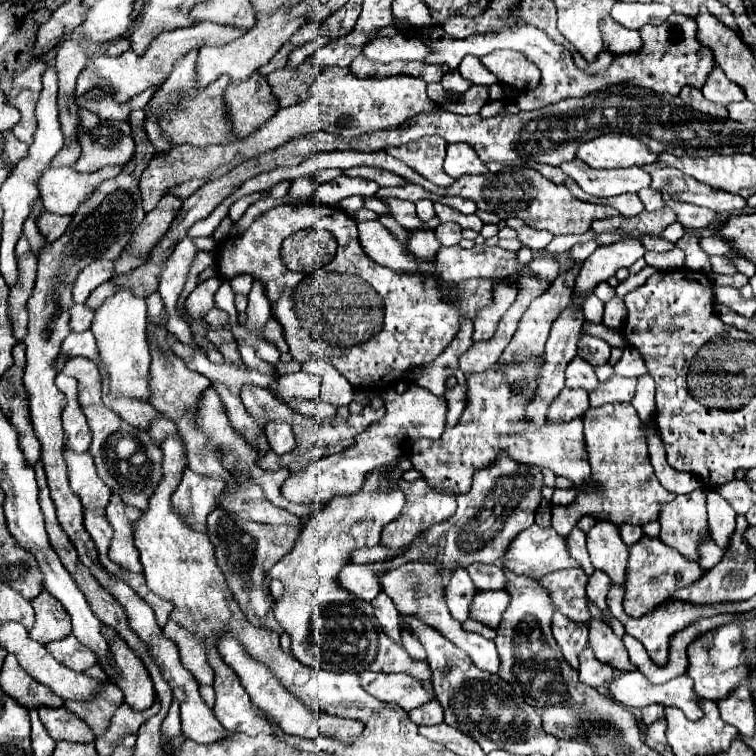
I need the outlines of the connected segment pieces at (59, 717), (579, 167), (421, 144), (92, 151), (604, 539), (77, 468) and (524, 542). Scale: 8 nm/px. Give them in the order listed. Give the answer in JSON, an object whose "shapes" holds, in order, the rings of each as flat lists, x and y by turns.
{"shapes":[[[39,708,39,718,47,728,53,740,69,740,69,742,93,742,93,730,67,708]],[[571,160,563,162,561,168,581,186,583,192,593,196,619,196,651,186,651,176,635,166,627,170,595,170,585,162]],[[419,140,419,142,403,144,403,146,387,146,385,152,405,162,409,168,413,168,417,174,425,176,429,182,437,186,449,186,453,182,453,178,447,176,443,170,445,146,435,148,427,140]],[[79,110,79,142,81,142,81,156,73,164,75,172,93,172,103,166,125,166,131,156,135,154,135,144,131,138,131,128,127,122,105,122,97,118,93,112]],[[597,522,587,532,587,550,595,568,603,570,613,584,625,586,629,546,621,540,619,530,611,522]],[[65,446,65,462,71,490,81,498,83,508,93,510,97,514,105,514,111,490,107,490,105,482,97,476,91,454,73,452]],[[535,524,529,526,527,530,523,530,511,542,511,546,505,554,505,564,515,574,523,574,523,576,531,576,531,578,543,578,545,574,551,574,555,570,579,568,579,562,575,558,571,558,571,554,569,554,565,536,559,536,553,528,541,528,541,526,535,526]]]}

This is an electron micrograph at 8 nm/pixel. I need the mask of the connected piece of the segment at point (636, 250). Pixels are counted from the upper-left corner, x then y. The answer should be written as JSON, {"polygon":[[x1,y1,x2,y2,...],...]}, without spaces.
{"polygon":[[623,240,611,246,599,246,585,262,575,280,575,290,585,292,595,288,599,282,613,276,619,268,629,268,633,262,643,258,645,246,641,240]]}

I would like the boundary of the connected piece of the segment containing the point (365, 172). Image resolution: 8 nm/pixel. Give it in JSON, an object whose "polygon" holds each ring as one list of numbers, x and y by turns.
{"polygon":[[349,168,345,170,347,176,357,176,357,178,371,178,375,180,379,186,403,186,405,180,393,172,387,172,387,170,379,170,379,168]]}

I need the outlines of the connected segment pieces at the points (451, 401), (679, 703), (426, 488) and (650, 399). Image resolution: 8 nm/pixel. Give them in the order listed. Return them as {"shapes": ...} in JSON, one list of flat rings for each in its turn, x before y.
{"shapes":[[[459,382,455,388,445,392,445,400,447,400,447,426,455,426,455,422,459,420,459,414,463,412,463,402,465,402,465,394,463,394,465,386,463,382]],[[623,672,621,676,607,682,609,698,625,708,643,708,649,704,675,706,695,720,703,714,697,706,699,696,691,686,691,678,679,676,665,684,651,684,641,672]],[[419,478,415,480,413,484,411,482,405,482,401,480,399,486,403,488,405,496,407,496,407,502,405,502,405,508,403,512,397,516,397,520,393,520,391,524,387,524,383,528,383,534,381,534,381,544,385,544,387,548,401,548,401,546,407,546,413,538,417,538,421,532,425,532,429,526,433,524,439,524,447,518,451,518,451,514,455,514,455,504,457,504,457,498,453,492,439,492,437,486,431,486,425,478]],[[645,374,645,376,639,376,639,384,637,384,637,394,635,398,631,400,631,404,635,406,641,422,645,424,651,424,653,418,655,418,655,380,653,376]]]}

